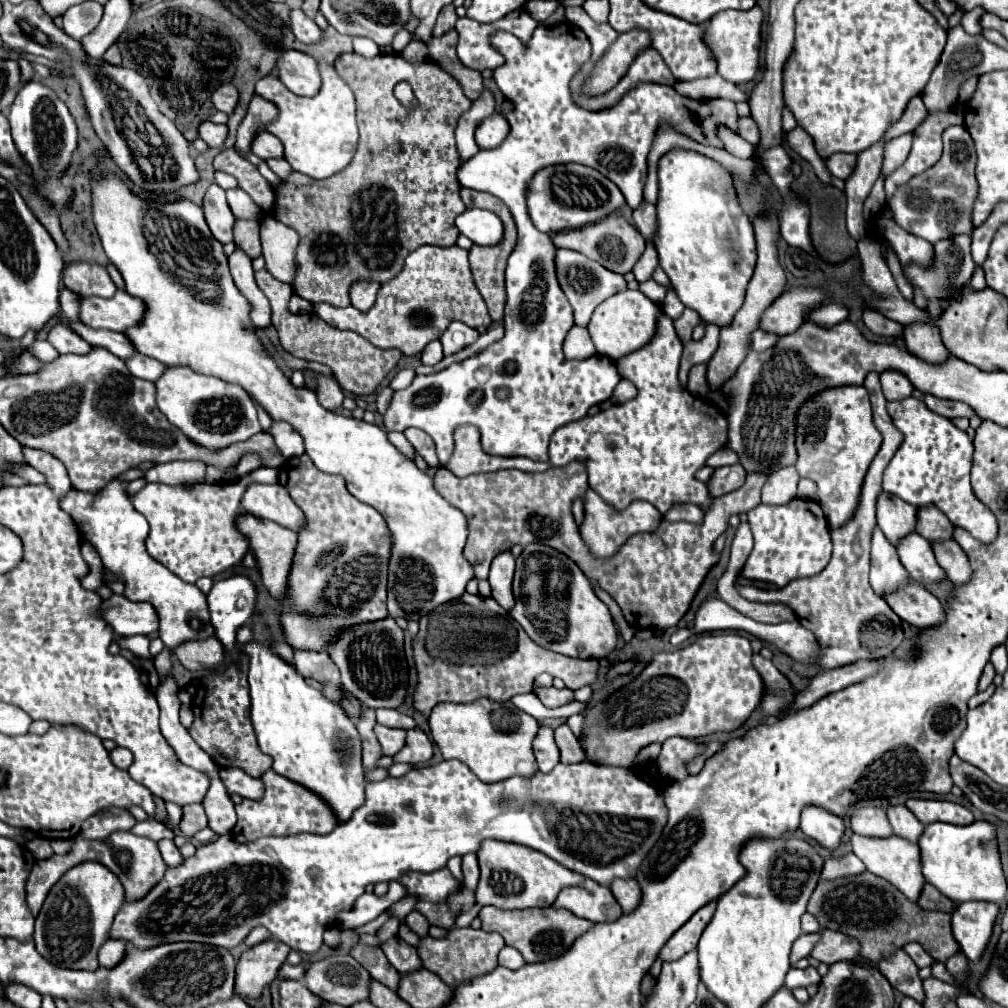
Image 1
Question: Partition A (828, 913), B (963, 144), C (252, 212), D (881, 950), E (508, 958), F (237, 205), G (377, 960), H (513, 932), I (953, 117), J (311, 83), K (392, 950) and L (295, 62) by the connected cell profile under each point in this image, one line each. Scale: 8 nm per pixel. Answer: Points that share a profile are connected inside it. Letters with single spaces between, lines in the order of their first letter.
A D
B
C F
E
G
H
I
J L
K

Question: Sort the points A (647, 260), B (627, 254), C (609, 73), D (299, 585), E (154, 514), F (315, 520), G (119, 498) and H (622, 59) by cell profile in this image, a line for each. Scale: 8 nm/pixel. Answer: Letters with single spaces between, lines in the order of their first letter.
A
B
C H
D F
E
G

